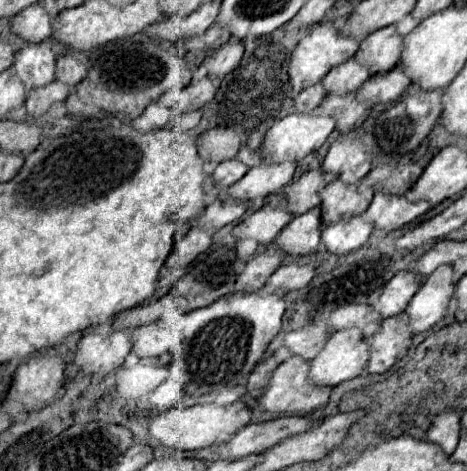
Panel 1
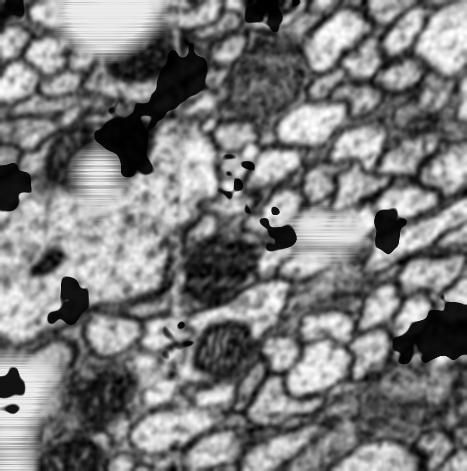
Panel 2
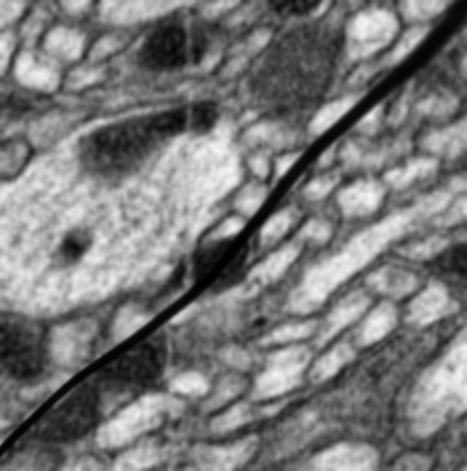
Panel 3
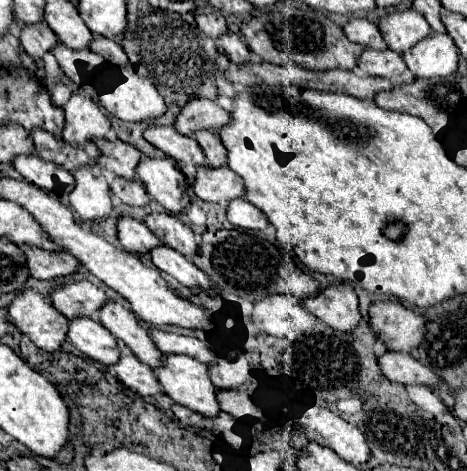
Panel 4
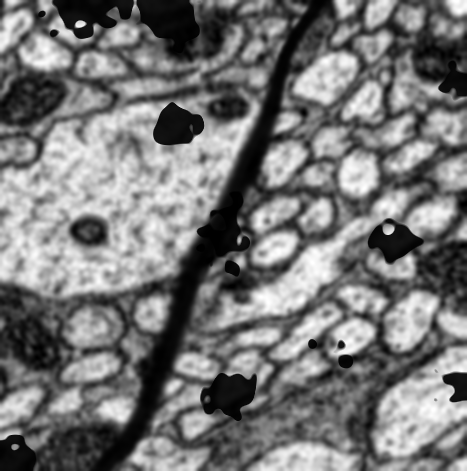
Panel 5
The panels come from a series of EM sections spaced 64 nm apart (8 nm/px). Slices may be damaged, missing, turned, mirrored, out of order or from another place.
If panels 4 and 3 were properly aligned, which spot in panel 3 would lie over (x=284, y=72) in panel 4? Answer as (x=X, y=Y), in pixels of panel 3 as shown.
(x=192, y=82)

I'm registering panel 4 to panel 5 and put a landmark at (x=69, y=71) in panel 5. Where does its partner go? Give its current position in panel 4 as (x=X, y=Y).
(x=405, y=67)

